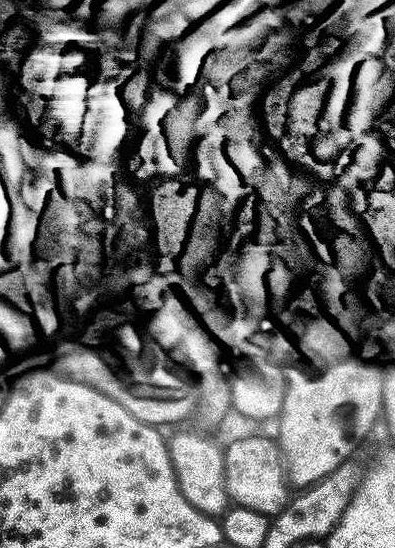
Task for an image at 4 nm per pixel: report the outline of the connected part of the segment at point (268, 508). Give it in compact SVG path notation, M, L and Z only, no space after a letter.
M247 435L226 444L223 452L225 461L225 485L232 504L253 509L257 513L274 517L289 502L289 480L283 465L283 454L279 452L278 442L263 435Z

